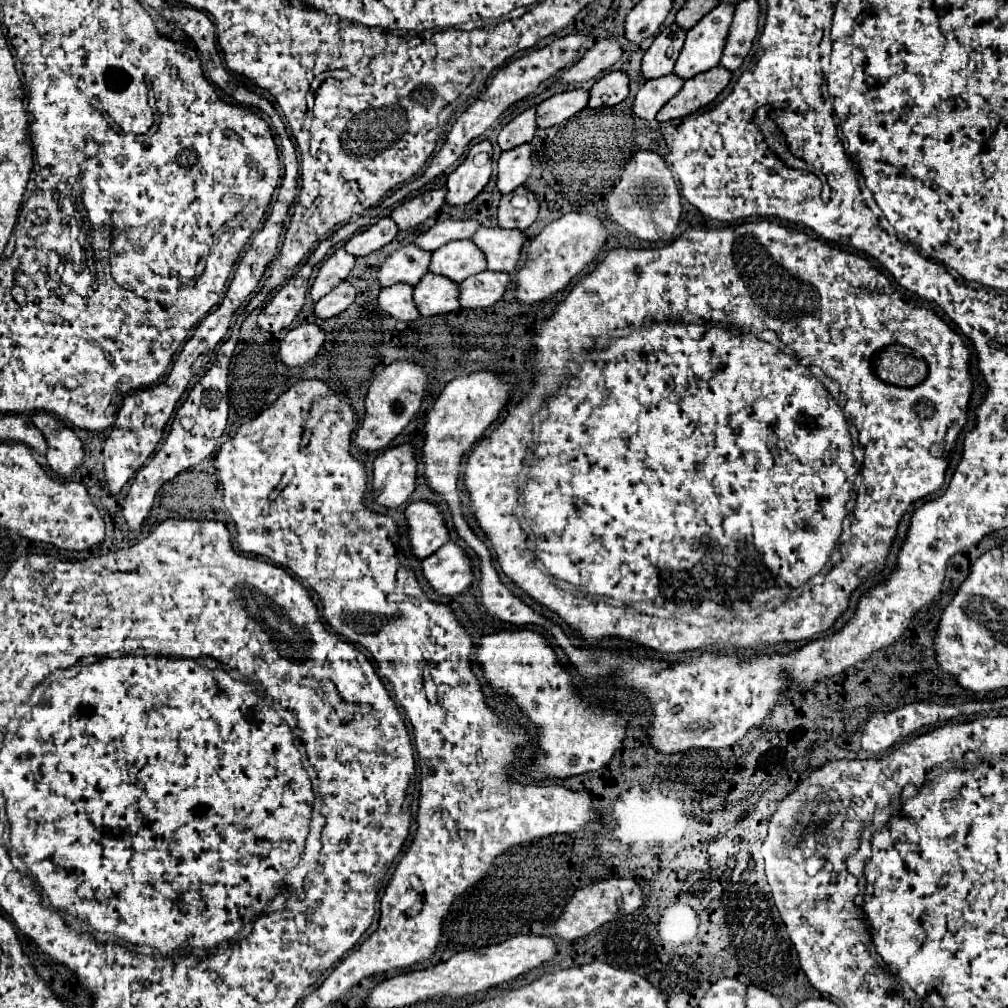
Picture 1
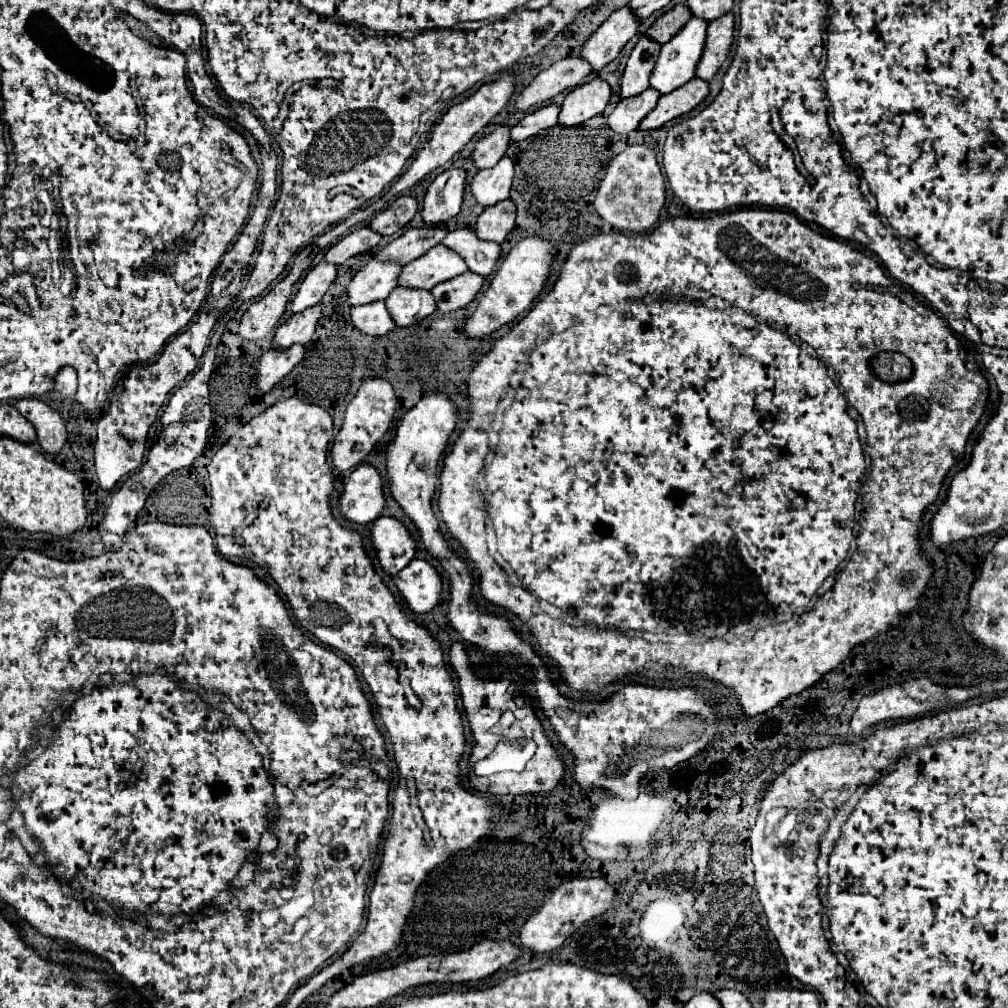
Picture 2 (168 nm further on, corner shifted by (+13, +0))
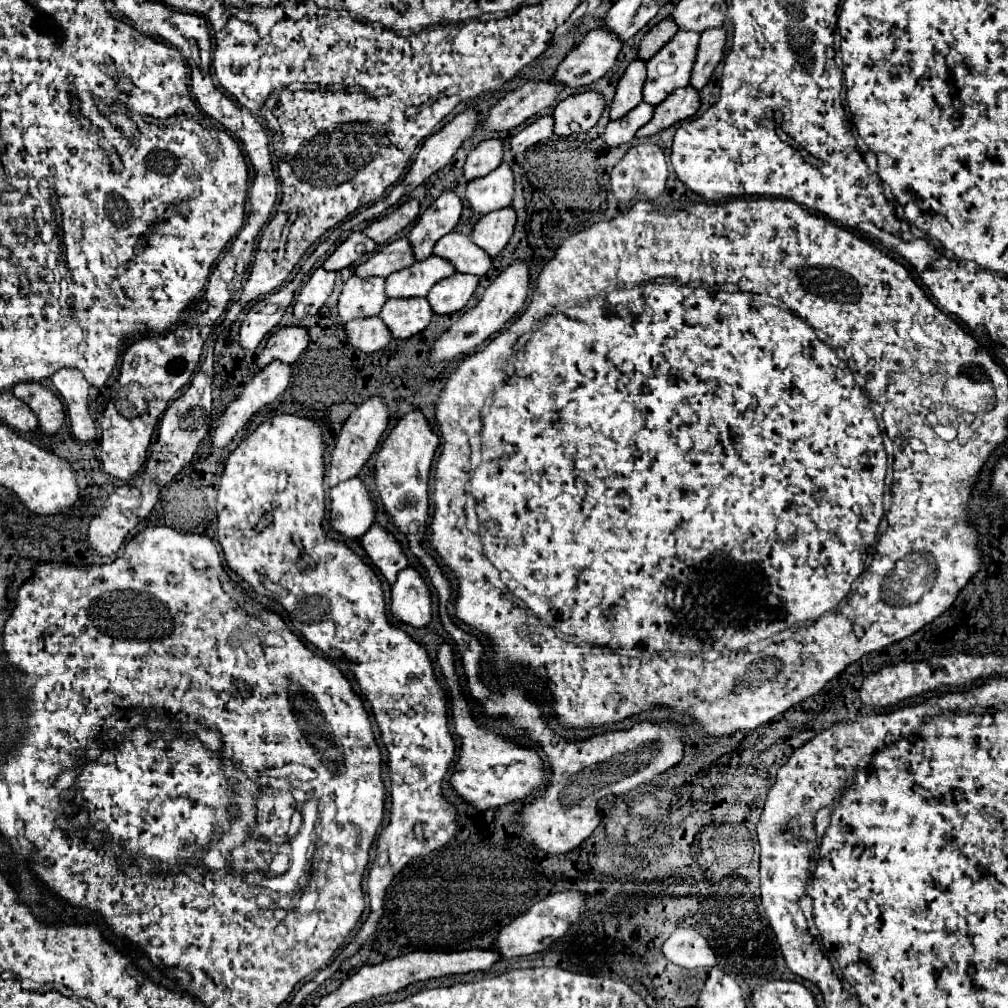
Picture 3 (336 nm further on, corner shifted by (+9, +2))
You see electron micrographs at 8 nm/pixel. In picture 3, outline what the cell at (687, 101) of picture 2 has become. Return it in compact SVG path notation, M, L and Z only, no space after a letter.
M691 86L671 92L671 96L663 104L659 104L659 108L655 108L649 124L637 132L637 138L647 138L663 128L673 126L675 122L691 118L699 110L699 104L699 92Z

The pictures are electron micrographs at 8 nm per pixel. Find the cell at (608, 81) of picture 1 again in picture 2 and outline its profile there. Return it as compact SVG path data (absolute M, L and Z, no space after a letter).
M599 78L571 90L561 104L559 124L561 126L579 126L585 120L601 114L605 110L605 106L609 104L609 96L611 96L609 84Z

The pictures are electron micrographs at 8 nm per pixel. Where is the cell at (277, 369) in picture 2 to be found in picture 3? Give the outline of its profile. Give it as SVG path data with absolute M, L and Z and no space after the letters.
M279 360L267 364L267 368L261 368L251 384L245 386L243 394L231 402L221 418L221 424L217 426L213 434L213 446L221 448L231 442L235 432L245 428L245 424L251 420L251 416L261 410L263 406L271 404L289 384L291 380L291 366L283 364Z

